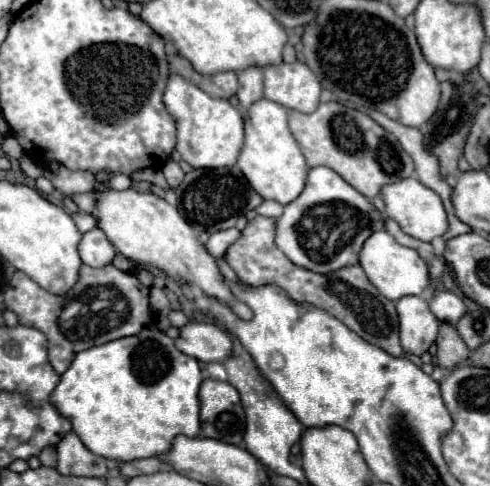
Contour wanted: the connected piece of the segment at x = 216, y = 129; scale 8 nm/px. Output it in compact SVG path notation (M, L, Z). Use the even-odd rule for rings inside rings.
M172 74L164 92L164 104L176 120L176 150L192 168L224 168L234 166L244 144L244 120L238 108L228 100L212 98L182 76Z

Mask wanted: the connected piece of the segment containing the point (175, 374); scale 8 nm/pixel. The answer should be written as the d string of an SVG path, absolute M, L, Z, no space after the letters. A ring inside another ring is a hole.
M154 324L146 326L140 334L118 338L108 344L88 348L72 360L70 368L60 376L50 402L70 420L72 430L80 436L86 448L92 448L98 456L110 460L136 460L164 454L174 436L198 436L200 432L200 402L198 388L202 384L202 372L196 358L182 354L170 336L158 330Z

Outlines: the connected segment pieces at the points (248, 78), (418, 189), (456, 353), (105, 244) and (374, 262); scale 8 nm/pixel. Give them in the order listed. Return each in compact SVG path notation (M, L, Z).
M250 66L238 72L238 98L242 110L248 110L248 106L264 96L264 82L262 82L262 68L260 66Z
M404 178L394 184L386 184L380 190L380 196L386 204L386 214L396 220L402 232L406 232L408 236L430 242L432 238L442 236L448 230L448 220L440 196L436 196L436 192L432 192L430 188L424 188L424 184L420 184L416 178Z
M440 322L436 348L438 348L438 354L436 354L438 366L442 368L454 368L456 364L468 360L470 356L468 346L464 344L464 340L460 340L460 334L448 322Z
M92 228L86 234L82 234L82 240L78 244L78 254L84 264L100 268L112 262L116 250L112 248L112 244L108 242L108 238L100 228Z
M386 230L372 232L372 236L364 242L364 246L360 250L360 266L364 268L368 280L388 300L398 300L398 298L410 296L410 294L420 296L430 286L430 274L428 274L426 260L422 260L416 250L398 244Z

